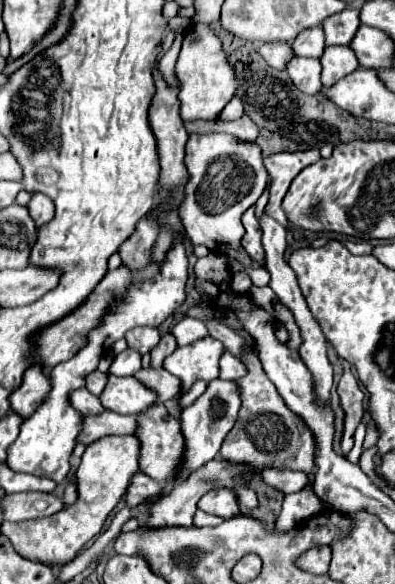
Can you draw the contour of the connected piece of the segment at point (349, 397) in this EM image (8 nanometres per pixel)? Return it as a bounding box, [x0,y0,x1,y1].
[338,356,366,455]

